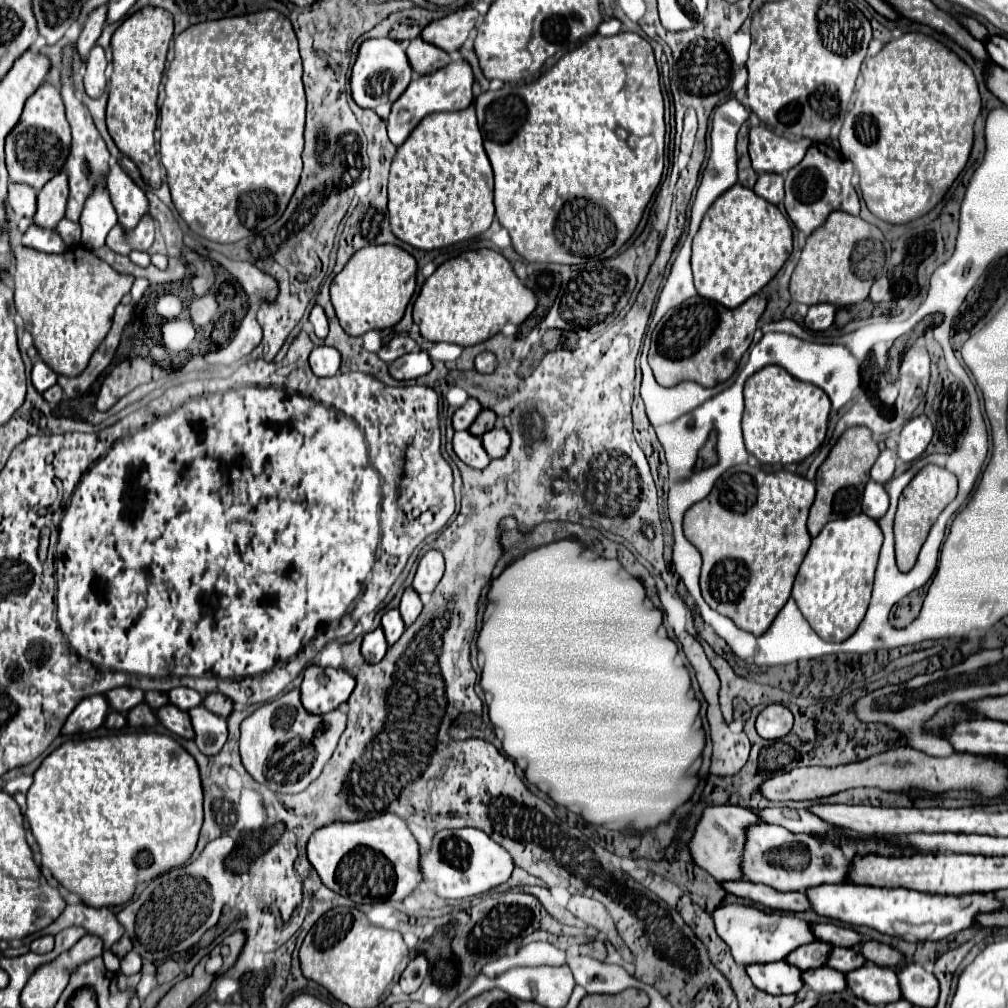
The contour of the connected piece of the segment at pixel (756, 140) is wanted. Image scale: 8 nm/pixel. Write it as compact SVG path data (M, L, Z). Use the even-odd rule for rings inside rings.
M751 127L751 143L749 155L753 169L757 171L758 179L761 173L777 173L783 177L783 198L785 195L784 182L789 169L793 169L811 147L811 139L801 137L795 140L795 135L783 133L777 135L765 127Z

